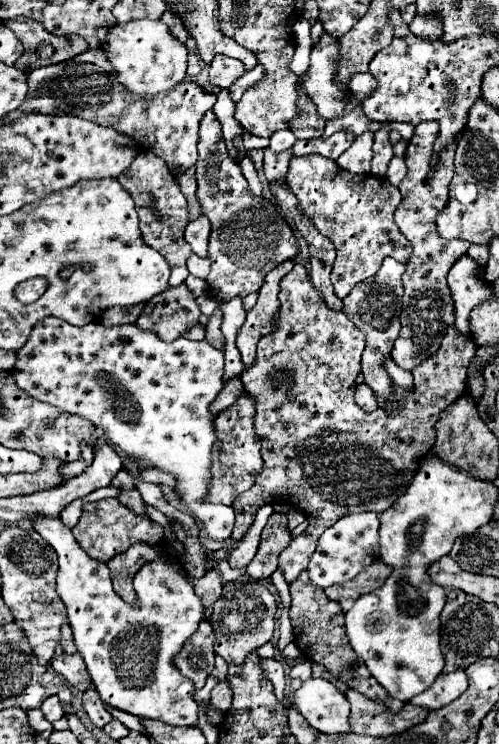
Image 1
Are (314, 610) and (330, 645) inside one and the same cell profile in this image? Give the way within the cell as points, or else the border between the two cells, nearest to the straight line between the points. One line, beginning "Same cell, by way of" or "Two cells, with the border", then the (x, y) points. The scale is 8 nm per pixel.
Same cell, by way of (325, 628)

